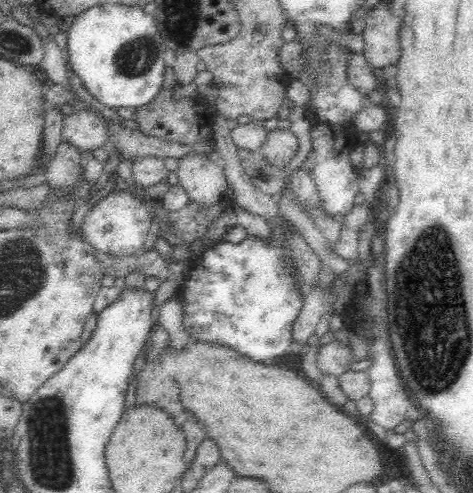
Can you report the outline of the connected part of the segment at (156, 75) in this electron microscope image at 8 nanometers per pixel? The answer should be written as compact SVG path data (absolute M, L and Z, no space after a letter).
M100 4L91 6L75 19L68 31L67 64L71 71L80 77L84 88L103 106L110 108L138 108L147 105L162 88L166 64L164 52L168 47L160 37L155 18L144 13L142 6L126 4Z

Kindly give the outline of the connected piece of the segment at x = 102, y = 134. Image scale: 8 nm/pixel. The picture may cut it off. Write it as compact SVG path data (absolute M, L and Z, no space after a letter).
M76 110L73 114L65 115L61 128L64 142L83 151L110 145L109 130L102 115L90 110Z

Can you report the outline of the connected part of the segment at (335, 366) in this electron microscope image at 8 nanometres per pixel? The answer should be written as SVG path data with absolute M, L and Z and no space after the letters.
M334 339L328 344L321 345L316 356L316 364L318 364L320 373L338 377L349 371L348 366L354 361L353 356L352 348Z

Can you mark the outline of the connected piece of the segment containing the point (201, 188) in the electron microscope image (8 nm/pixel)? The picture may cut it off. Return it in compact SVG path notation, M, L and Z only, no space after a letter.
M198 152L180 158L177 176L189 200L203 208L214 206L226 197L226 175L222 164L210 153Z

